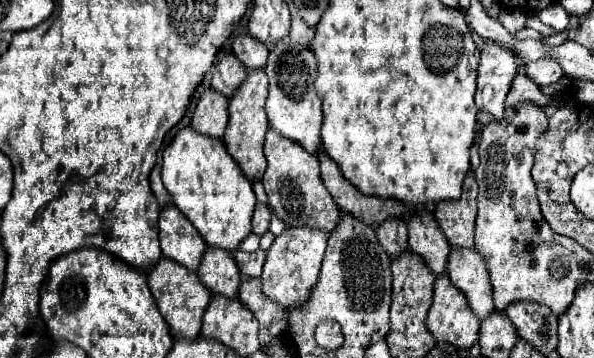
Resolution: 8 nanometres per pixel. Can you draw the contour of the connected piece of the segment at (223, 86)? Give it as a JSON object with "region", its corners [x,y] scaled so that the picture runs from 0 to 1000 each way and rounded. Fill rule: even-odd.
{"region":[[[372,140],[365,156],[365,173],[359,184],[355,240],[386,274],[409,223],[412,223],[409,179],[402,179],[402,168],[396,168],[396,156],[389,145]]]}

